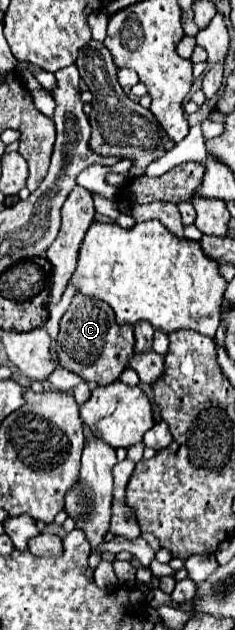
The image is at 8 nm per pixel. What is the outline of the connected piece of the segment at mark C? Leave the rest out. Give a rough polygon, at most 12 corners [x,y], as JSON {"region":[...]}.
{"region":[[76,294],[60,320],[60,366],[116,382],[134,328],[102,300]]}

